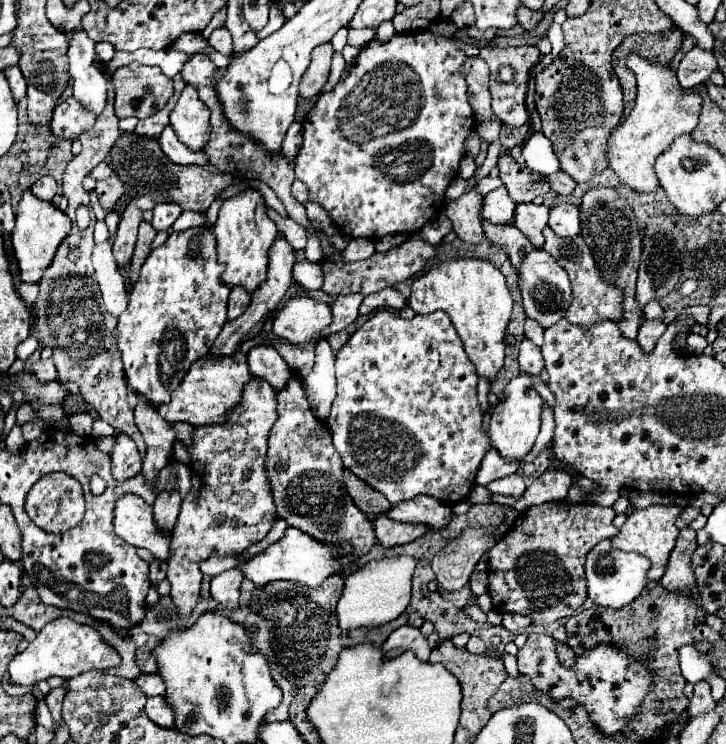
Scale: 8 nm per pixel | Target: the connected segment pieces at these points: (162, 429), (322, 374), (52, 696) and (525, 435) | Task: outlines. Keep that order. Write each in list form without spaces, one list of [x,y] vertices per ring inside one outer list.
[[[137,394],[135,424],[147,444],[147,456],[143,460],[143,474],[145,474],[147,482],[151,484],[155,480],[157,472],[173,460],[175,434],[171,430],[171,424],[165,422],[157,414],[155,406],[151,406],[141,394]]]
[[[326,339],[320,340],[314,349],[315,364],[305,378],[305,394],[307,400],[319,420],[329,418],[329,410],[336,397],[335,354]]]
[[[65,680],[65,684],[63,684],[63,686],[59,686],[59,688],[53,688],[53,690],[47,694],[47,698],[45,698],[45,702],[47,702],[49,710],[51,710],[53,722],[55,722],[57,726],[61,724],[61,704],[63,704],[65,688],[67,688],[67,680]]]
[[[521,374],[507,384],[499,404],[493,408],[491,422],[487,428],[491,446],[507,462],[523,460],[529,454],[529,450],[533,448],[533,442],[539,434],[539,426],[541,426],[541,396],[531,386],[531,380],[527,378],[527,374]]]

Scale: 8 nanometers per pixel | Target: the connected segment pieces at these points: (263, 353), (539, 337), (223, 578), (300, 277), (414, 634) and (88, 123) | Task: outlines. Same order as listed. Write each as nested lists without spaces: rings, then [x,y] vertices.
[[[269,344],[253,346],[249,350],[249,354],[247,354],[247,360],[249,360],[251,374],[267,380],[275,390],[283,388],[287,384],[287,380],[293,376],[293,372],[287,366],[287,362]]]
[[[527,318],[527,320],[525,320],[525,336],[527,336],[529,340],[533,340],[533,344],[541,346],[541,342],[543,342],[543,328],[541,328],[535,320]]]
[[[239,568],[225,570],[211,580],[211,596],[227,608],[239,606],[239,586],[243,582],[243,572]]]
[[[297,262],[293,268],[293,280],[295,282],[303,282],[303,286],[307,286],[307,290],[317,290],[321,288],[321,280],[323,280],[323,272],[319,270],[321,266],[311,264],[311,262]]]
[[[425,622],[421,626],[421,632],[417,628],[413,628],[413,626],[401,626],[401,628],[391,632],[387,642],[383,642],[381,650],[383,650],[383,654],[387,654],[391,650],[397,650],[397,648],[399,650],[411,650],[411,652],[415,652],[415,656],[421,662],[427,662],[431,648],[429,648],[429,644],[427,644],[427,640],[423,636],[429,636],[431,632],[433,632],[433,624],[431,622]]]
[[[71,96],[57,104],[49,126],[57,138],[75,140],[83,130],[91,128],[93,122],[95,116],[91,114],[91,110],[83,110],[83,106],[79,106],[79,102],[75,102],[75,98]]]

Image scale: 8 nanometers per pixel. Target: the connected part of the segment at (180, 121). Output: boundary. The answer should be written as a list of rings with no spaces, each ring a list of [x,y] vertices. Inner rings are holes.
[[[185,86],[181,92],[173,112],[171,112],[171,126],[185,146],[191,150],[203,150],[209,140],[209,110],[199,100],[197,90],[193,86]]]

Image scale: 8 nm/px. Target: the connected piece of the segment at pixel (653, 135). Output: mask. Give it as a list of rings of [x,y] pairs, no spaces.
[[[629,54],[627,66],[637,76],[637,98],[627,120],[621,122],[609,136],[607,164],[617,174],[623,186],[647,194],[659,186],[653,172],[655,158],[661,156],[663,150],[667,150],[675,138],[691,134],[693,128],[697,126],[701,96],[685,94],[677,82],[675,72],[669,66],[647,62],[637,54]]]

